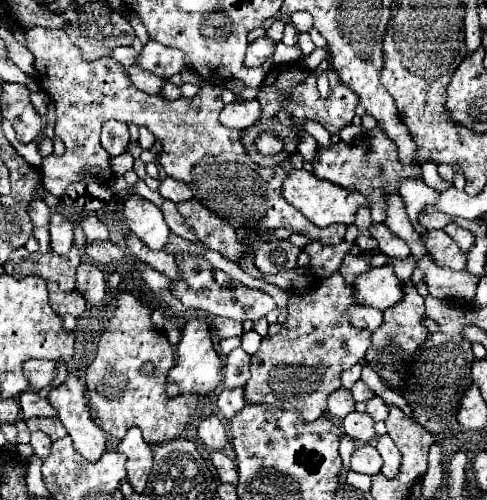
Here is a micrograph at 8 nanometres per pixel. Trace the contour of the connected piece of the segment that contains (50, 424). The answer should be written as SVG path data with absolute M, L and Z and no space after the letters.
M53 416L53 418L29 418L29 420L25 420L25 424L27 424L27 428L31 432L41 430L53 440L59 440L59 438L67 436L67 430L63 428L63 424L61 424L61 420L57 416Z

